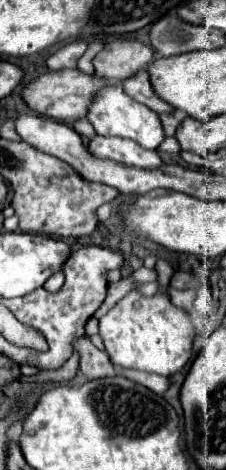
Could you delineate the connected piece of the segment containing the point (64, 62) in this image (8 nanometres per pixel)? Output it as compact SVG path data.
M72 41L68 45L64 45L62 49L58 49L48 61L48 69L50 71L62 71L62 69L72 69L78 65L78 59L86 53L88 43L86 41Z

